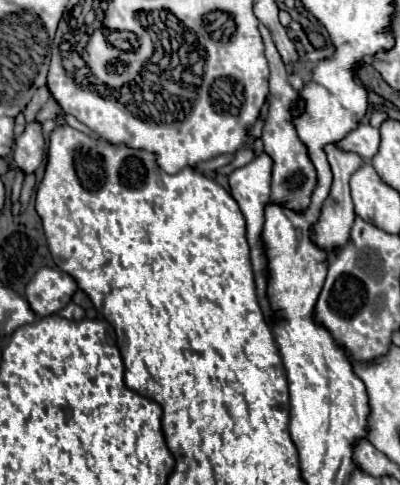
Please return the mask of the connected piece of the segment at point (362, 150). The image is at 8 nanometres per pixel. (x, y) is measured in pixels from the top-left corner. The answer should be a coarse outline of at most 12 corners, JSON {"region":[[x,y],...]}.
{"region":[[358,125],[338,143],[362,159],[378,153],[380,131]]}

